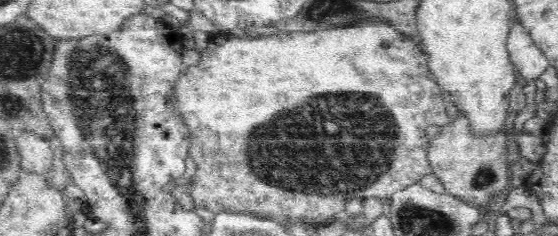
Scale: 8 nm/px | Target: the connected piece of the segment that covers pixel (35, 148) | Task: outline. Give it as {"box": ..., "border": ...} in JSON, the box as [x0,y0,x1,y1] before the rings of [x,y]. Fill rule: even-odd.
{"box":[18,134,52,172],"border":[[[22,134],[18,136],[18,152],[22,156],[22,168],[26,172],[48,172],[52,170],[52,148],[46,140],[38,138],[38,134]]]}

